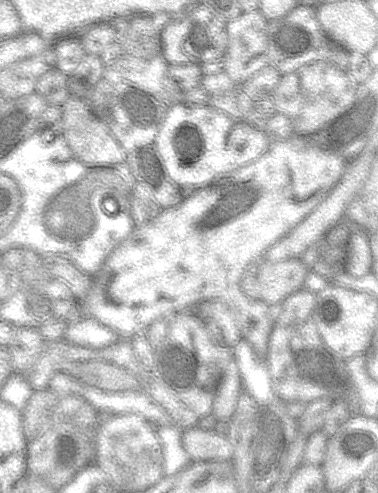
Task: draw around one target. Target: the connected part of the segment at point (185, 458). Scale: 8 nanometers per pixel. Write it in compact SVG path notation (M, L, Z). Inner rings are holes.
M161 426L157 431L163 454L163 477L171 476L191 463L191 458L182 446L183 430Z

